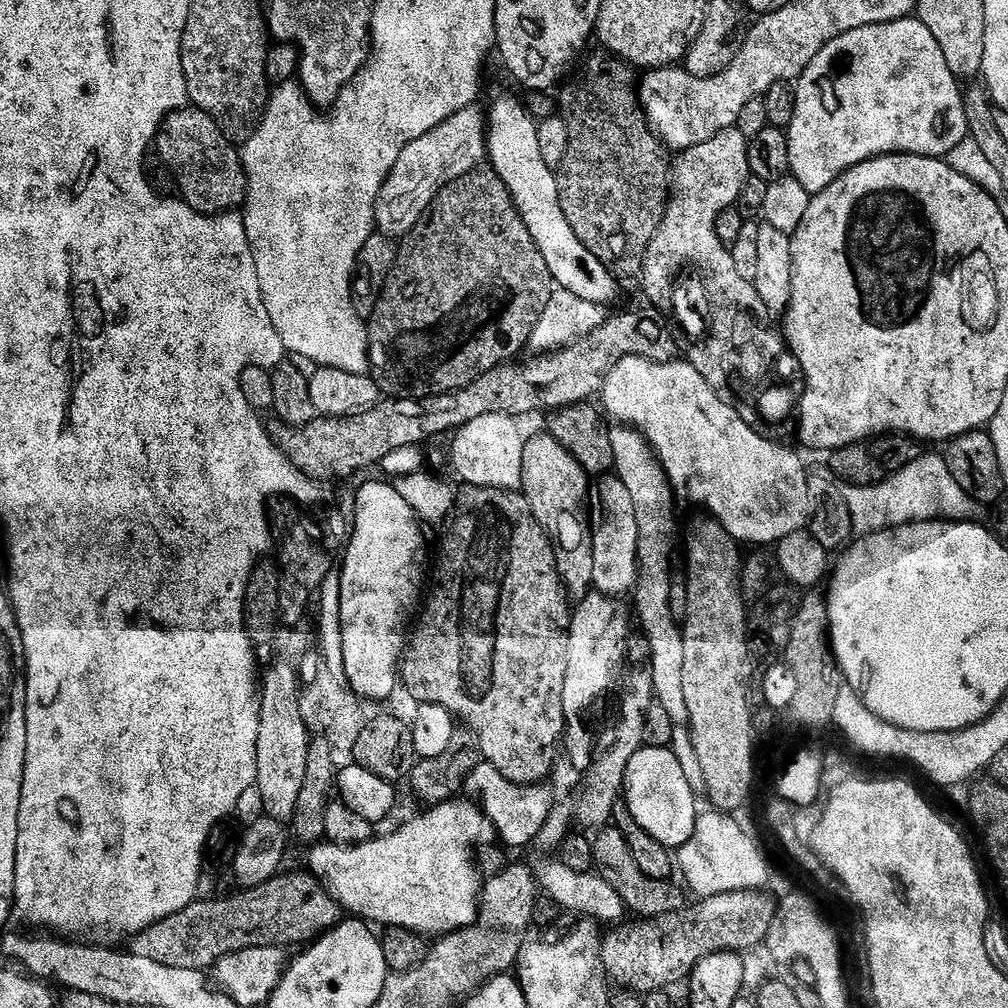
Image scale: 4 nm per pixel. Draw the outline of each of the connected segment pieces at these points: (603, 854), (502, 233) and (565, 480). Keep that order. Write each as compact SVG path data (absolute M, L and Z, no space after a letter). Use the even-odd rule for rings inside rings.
M615 826L601 827L591 837L591 841L592 849L594 850L595 871L606 882L610 882L610 886L614 886L614 890L618 890L625 909L633 917L661 916L685 907L685 889L680 884L681 889L678 885L672 884L673 881L671 879L659 880L658 878L650 878L642 870L638 870L638 865L634 862L634 857L630 852L630 846L627 845L626 838L622 836Z
M477 166L471 172L454 178L454 182L446 185L436 195L434 202L424 213L424 217L412 227L407 236L399 241L396 261L388 275L384 277L382 287L384 289L380 292L380 299L375 301L372 313L366 320L370 375L385 397L393 400L424 400L428 396L446 396L461 392L464 388L470 387L475 380L482 378L482 374L509 363L514 358L511 356L516 355L520 347L523 349L527 345L546 302L552 297L554 281L546 266L546 258L542 258L538 246L534 246L534 240L526 230L526 224L516 213L516 204L512 200L508 187L498 178L496 172L484 166Z
M547 434L524 441L522 450L522 495L536 523L544 529L554 548L556 575L565 589L584 594L593 587L592 526L590 523L590 478L580 463Z

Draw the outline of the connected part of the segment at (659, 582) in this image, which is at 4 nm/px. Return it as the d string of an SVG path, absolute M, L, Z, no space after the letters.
M616 426L610 431L610 442L614 446L614 472L618 479L626 486L627 493L630 494L631 501L634 502L634 518L638 522L638 554L636 555L636 586L634 589L634 597L636 596L636 616L640 619L640 628L648 635L648 652L652 655L652 665L650 665L650 671L652 674L652 687L651 691L656 694L654 696L655 703L661 704L665 708L666 713L675 722L680 722L685 719L684 711L686 710L686 700L682 698L682 646L684 645L684 634L681 627L676 624L672 618L672 610L670 608L670 596L672 594L672 551L677 551L678 540L676 544L676 512L672 509L672 496L674 497L674 489L671 484L668 483L668 476L665 474L663 467L656 455L652 451L652 445L644 439L635 429L631 429L627 426Z

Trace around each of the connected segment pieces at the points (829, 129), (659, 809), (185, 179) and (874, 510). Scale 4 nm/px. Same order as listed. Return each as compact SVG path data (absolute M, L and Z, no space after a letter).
M905 18L886 22L885 24L871 24L862 26L858 30L850 30L834 42L830 42L820 53L812 59L810 66L806 66L804 73L795 81L796 105L794 106L794 118L790 126L786 129L789 146L789 166L791 175L796 177L798 182L802 182L804 189L815 194L826 190L843 174L848 168L853 168L856 164L861 164L867 160L872 160L876 156L891 156L893 154L907 154L910 156L935 156L937 158L947 157L958 142L969 139L968 127L966 126L966 110L964 109L964 93L961 81L946 66L946 58L942 55L942 49L938 47L938 41L934 34L926 30L926 26L919 18Z
M642 746L630 758L624 775L625 802L636 822L663 847L679 850L690 840L698 815L696 798L696 792L669 747Z
M180 108L164 117L154 141L154 152L171 170L184 203L201 216L219 216L243 205L248 180L244 176L241 153L237 145L218 130L214 118L207 116L201 108Z
M922 455L880 484L850 484L843 489L843 493L852 519L852 531L857 537L867 536L870 532L883 532L885 528L895 528L905 522L943 520L987 525L990 520L989 505L970 498L970 494L966 494L966 490L954 482L954 474L950 474L943 455Z

